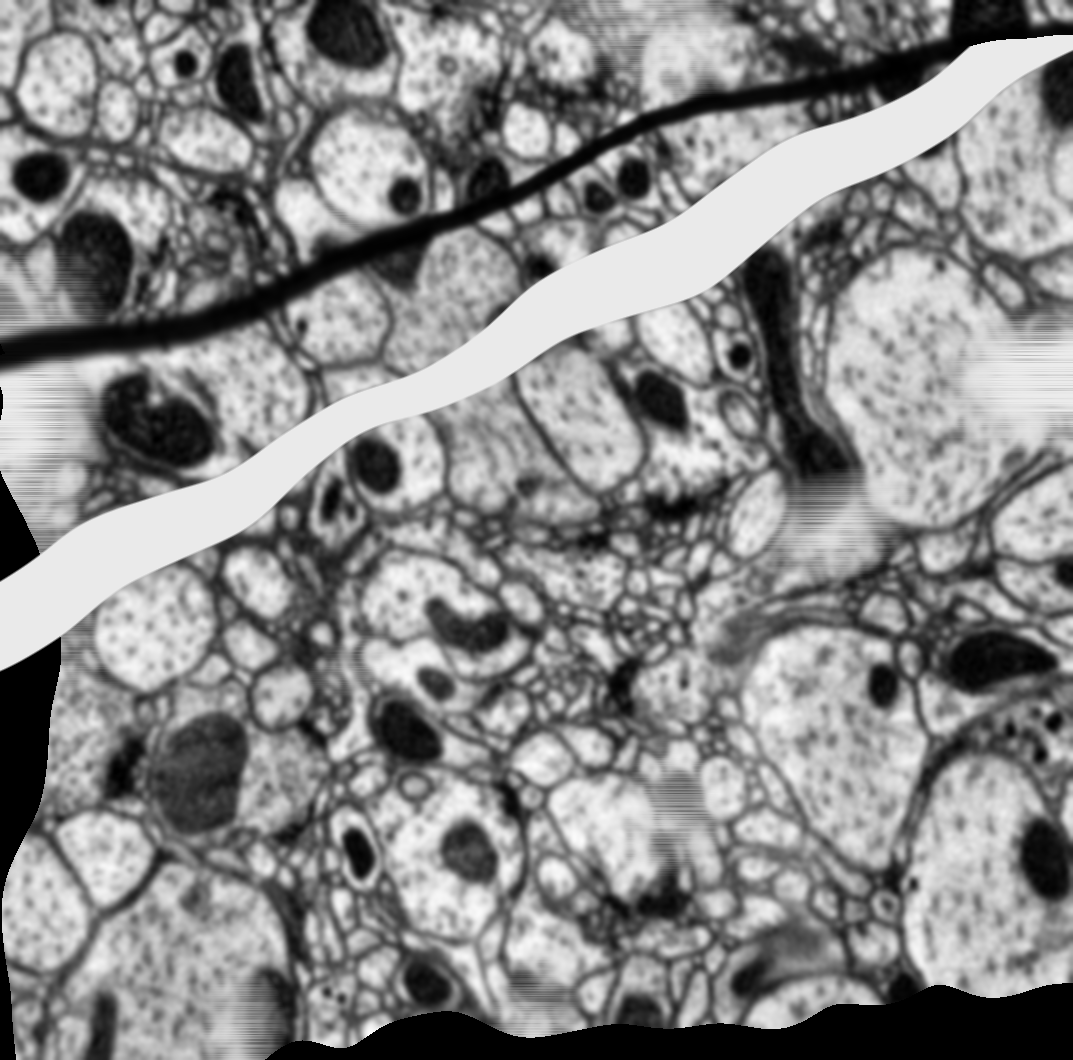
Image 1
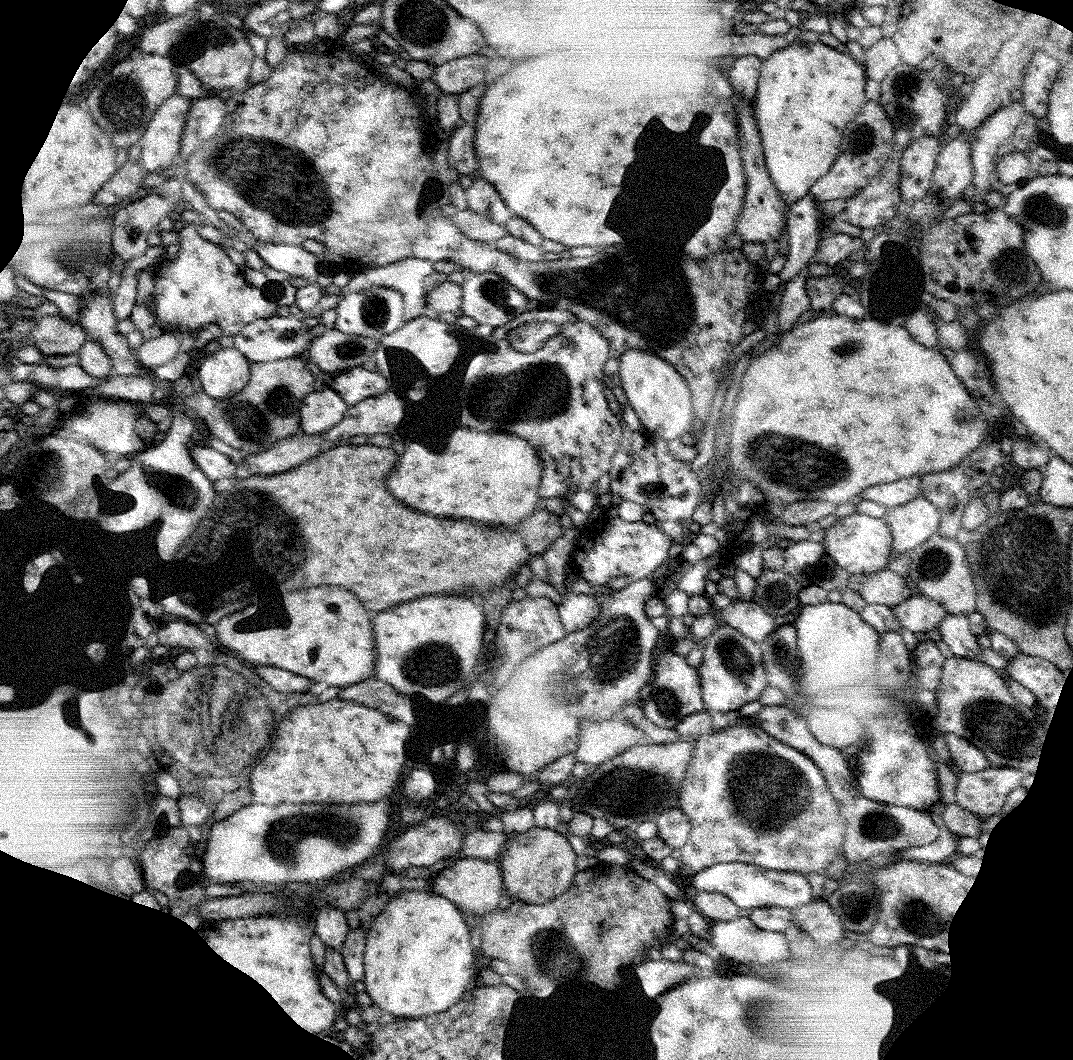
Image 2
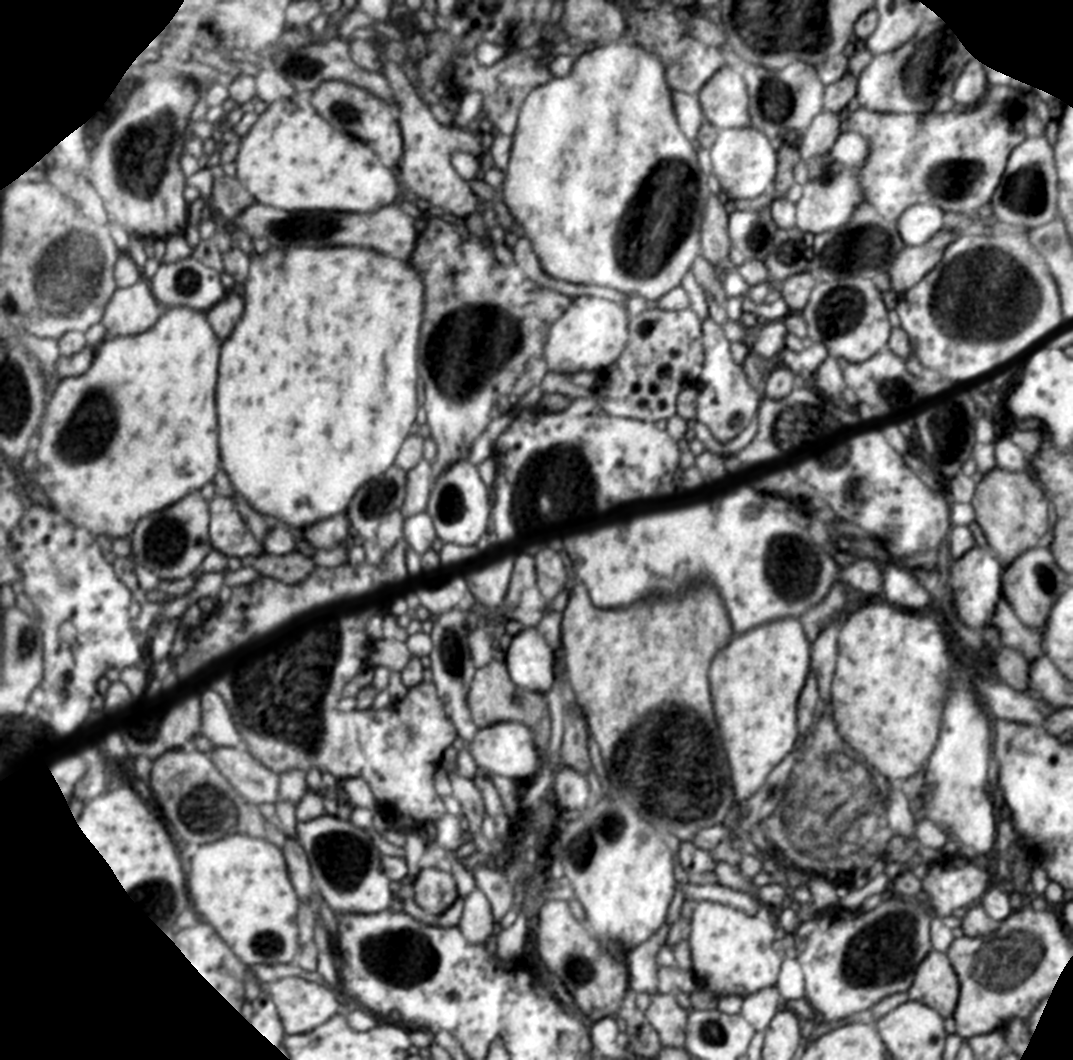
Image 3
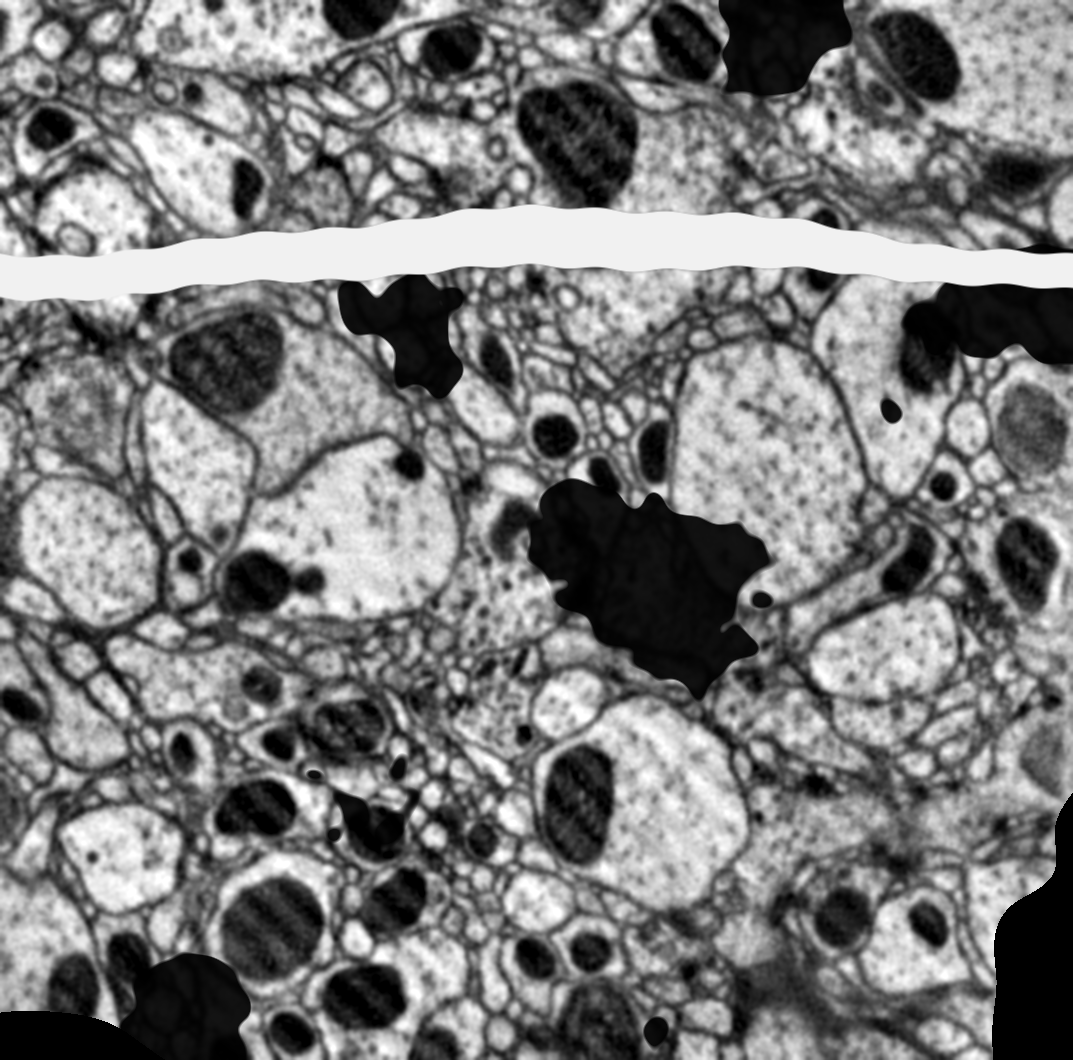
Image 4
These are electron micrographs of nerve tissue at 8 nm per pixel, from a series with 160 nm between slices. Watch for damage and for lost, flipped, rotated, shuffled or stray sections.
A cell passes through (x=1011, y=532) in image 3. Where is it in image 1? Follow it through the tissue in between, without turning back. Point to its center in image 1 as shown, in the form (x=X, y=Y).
(x=280, y=696)

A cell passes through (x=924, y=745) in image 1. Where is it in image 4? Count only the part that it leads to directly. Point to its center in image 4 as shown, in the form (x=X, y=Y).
(x=643, y=803)

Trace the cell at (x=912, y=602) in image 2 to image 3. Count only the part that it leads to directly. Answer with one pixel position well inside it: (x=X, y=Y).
(x=823, y=132)

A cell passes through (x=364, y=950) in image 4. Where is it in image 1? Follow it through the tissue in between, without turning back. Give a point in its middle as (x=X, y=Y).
(x=557, y=880)

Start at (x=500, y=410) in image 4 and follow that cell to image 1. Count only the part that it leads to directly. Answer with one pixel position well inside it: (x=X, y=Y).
(x=665, y=325)

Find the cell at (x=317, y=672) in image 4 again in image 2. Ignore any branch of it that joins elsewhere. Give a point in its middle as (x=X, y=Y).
(x=578, y=611)

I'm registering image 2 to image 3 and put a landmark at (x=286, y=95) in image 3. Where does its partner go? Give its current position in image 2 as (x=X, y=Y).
(x=863, y=80)

